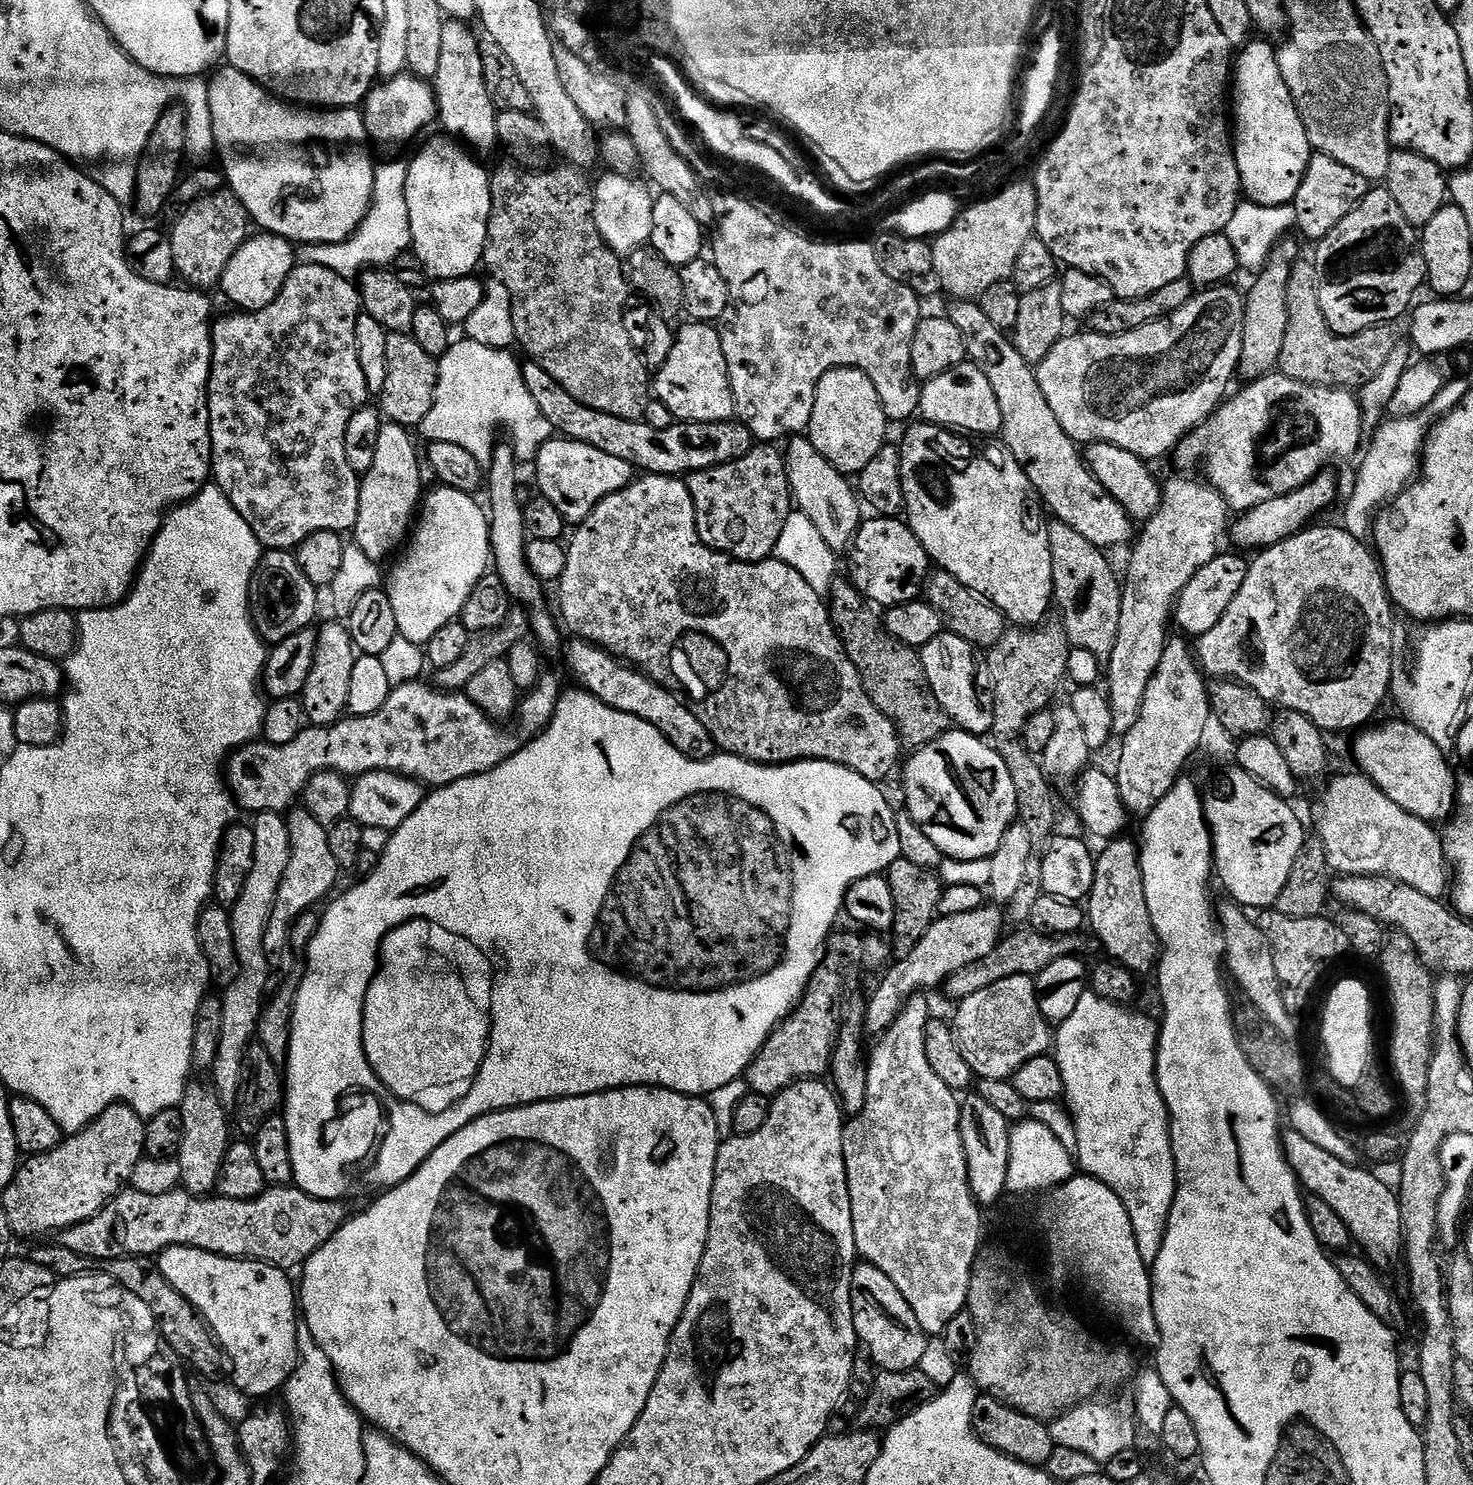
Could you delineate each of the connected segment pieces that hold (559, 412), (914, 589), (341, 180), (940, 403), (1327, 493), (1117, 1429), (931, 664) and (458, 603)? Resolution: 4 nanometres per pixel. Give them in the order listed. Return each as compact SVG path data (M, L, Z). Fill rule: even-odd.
M525 361L521 370L526 388L538 405L538 412L545 415L553 431L567 439L586 442L586 446L594 446L594 450L602 450L602 454L622 458L622 462L630 462L634 470L644 474L684 478L690 472L746 458L754 446L750 430L735 419L705 424L673 422L666 430L654 430L654 426L644 423L643 419L614 418L614 414L602 414L587 408L532 361Z
M876 516L865 519L850 545L852 573L850 579L873 605L881 604L887 610L899 604L921 599L930 575L928 552L912 533L912 527L903 519ZM876 603L876 604L875 604Z
M227 66L213 71L210 79L206 84L206 104L208 100L208 120L212 123L212 140L216 143L217 154L220 155L221 162L219 161L219 163L222 165L227 187L240 199L242 206L246 206L249 221L255 227L257 224L257 229L280 236L296 246L301 244L338 244L343 240L350 239L356 232L356 228L366 218L368 208L372 205L377 167L374 161L372 162L371 154L368 153L370 139L367 126L364 125L363 111L359 107L305 110L303 107L293 106L287 100L281 100L278 96L273 96L263 86L254 83L246 74Z
M971 362L954 366L933 380L923 381L919 415L929 424L939 424L941 428L975 434L980 438L995 437L992 435L997 435L1002 426L1002 410L998 410L998 398L994 398L994 389L986 379L986 374L982 374L980 367Z
M1329 470L1317 472L1316 477L1285 496L1274 498L1270 502L1262 502L1262 506L1254 506L1249 512L1237 515L1230 528L1230 540L1240 548L1256 548L1263 550L1271 544L1281 544L1289 540L1315 520L1319 512L1324 512L1336 500L1336 476Z
M1154 1368L1146 1371L1143 1369L1137 1375L1132 1390L1134 1390L1134 1407L1118 1400L1110 1402L1104 1400L1108 1398L1096 1398L1084 1401L1063 1415L1057 1416L1049 1423L1053 1445L1078 1450L1103 1466L1122 1450L1135 1445L1136 1426L1132 1420L1134 1414L1148 1433L1158 1436L1162 1426L1168 1423L1168 1416L1174 1407L1172 1395L1160 1373Z
M947 630L937 634L934 642L926 642L919 653L930 690L934 690L934 698L938 698L938 706L946 710L949 721L959 731L987 737L994 726L994 690L987 659L974 645L966 642L966 638L958 638L958 634Z
M440 486L437 489L423 497L419 523L402 555L395 561L397 564L386 585L399 635L421 646L427 646L442 626L459 621L462 606L466 606L466 598L470 598L470 590L478 586L492 560L490 516L482 504L480 509L477 497L453 488Z

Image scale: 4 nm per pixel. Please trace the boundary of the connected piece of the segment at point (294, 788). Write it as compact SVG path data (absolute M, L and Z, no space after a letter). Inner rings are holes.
M424 683L403 684L394 688L386 698L386 706L372 716L342 718L337 724L329 724L326 728L305 727L298 738L294 738L294 742L286 742L286 746L253 742L236 749L226 761L229 792L235 796L237 805L243 811L245 808L251 814L284 814L303 797L304 788L319 772L336 772L345 778L365 776L368 772L396 772L435 790L462 778L489 772L522 747L522 740L512 732L503 732L500 729L503 727L490 719L466 694L445 692L431 683Z

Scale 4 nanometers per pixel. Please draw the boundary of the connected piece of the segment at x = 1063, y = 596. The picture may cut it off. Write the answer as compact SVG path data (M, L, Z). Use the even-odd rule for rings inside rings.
M1053 519L1048 526L1050 558L1052 559L1052 591L1054 604L1060 607L1059 619L1072 648L1090 650L1097 661L1106 662L1112 656L1118 638L1118 618L1122 595L1121 577L1116 577L1112 564L1101 549L1095 548L1078 530Z

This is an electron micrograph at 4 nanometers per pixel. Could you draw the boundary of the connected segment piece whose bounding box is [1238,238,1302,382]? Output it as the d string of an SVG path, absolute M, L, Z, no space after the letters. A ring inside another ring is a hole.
M1285 238L1273 248L1266 266L1255 273L1252 289L1244 296L1244 321L1242 322L1242 352L1238 376L1241 381L1251 382L1277 371L1282 341L1286 338L1288 321L1288 278L1302 252L1292 238Z

